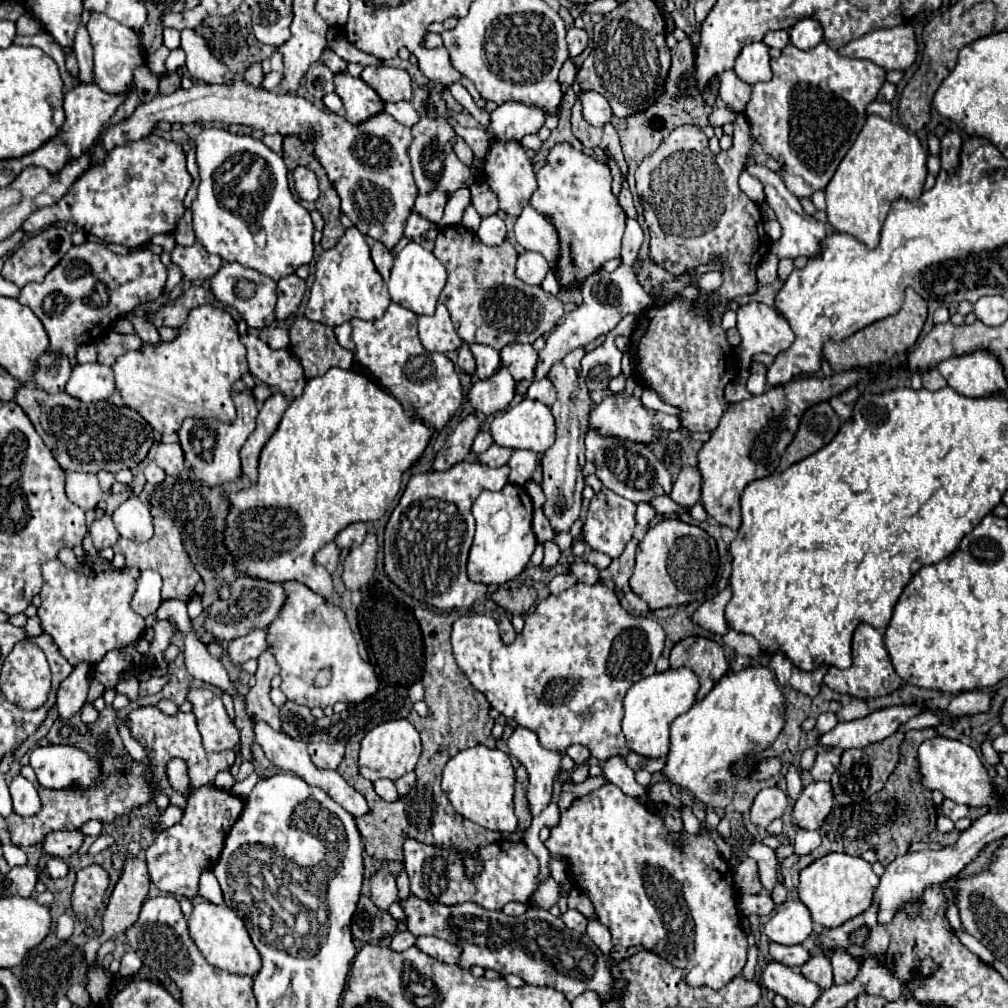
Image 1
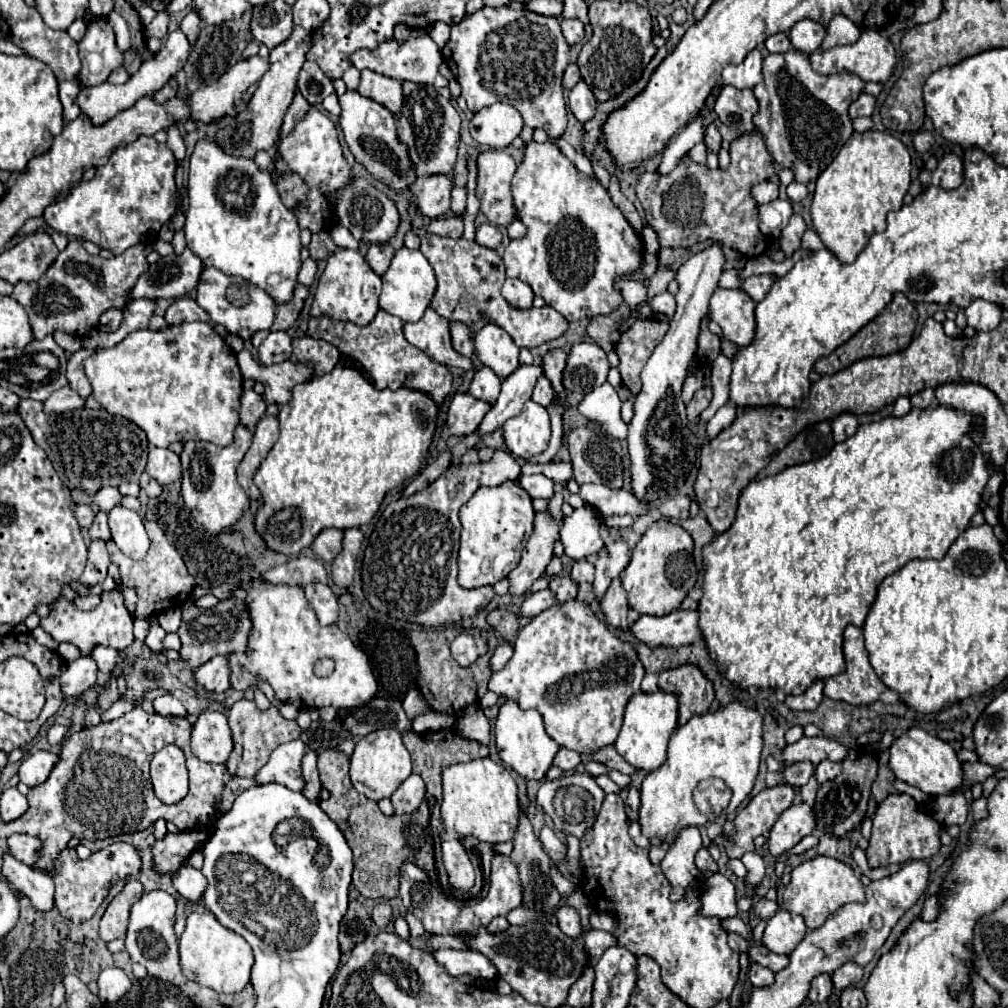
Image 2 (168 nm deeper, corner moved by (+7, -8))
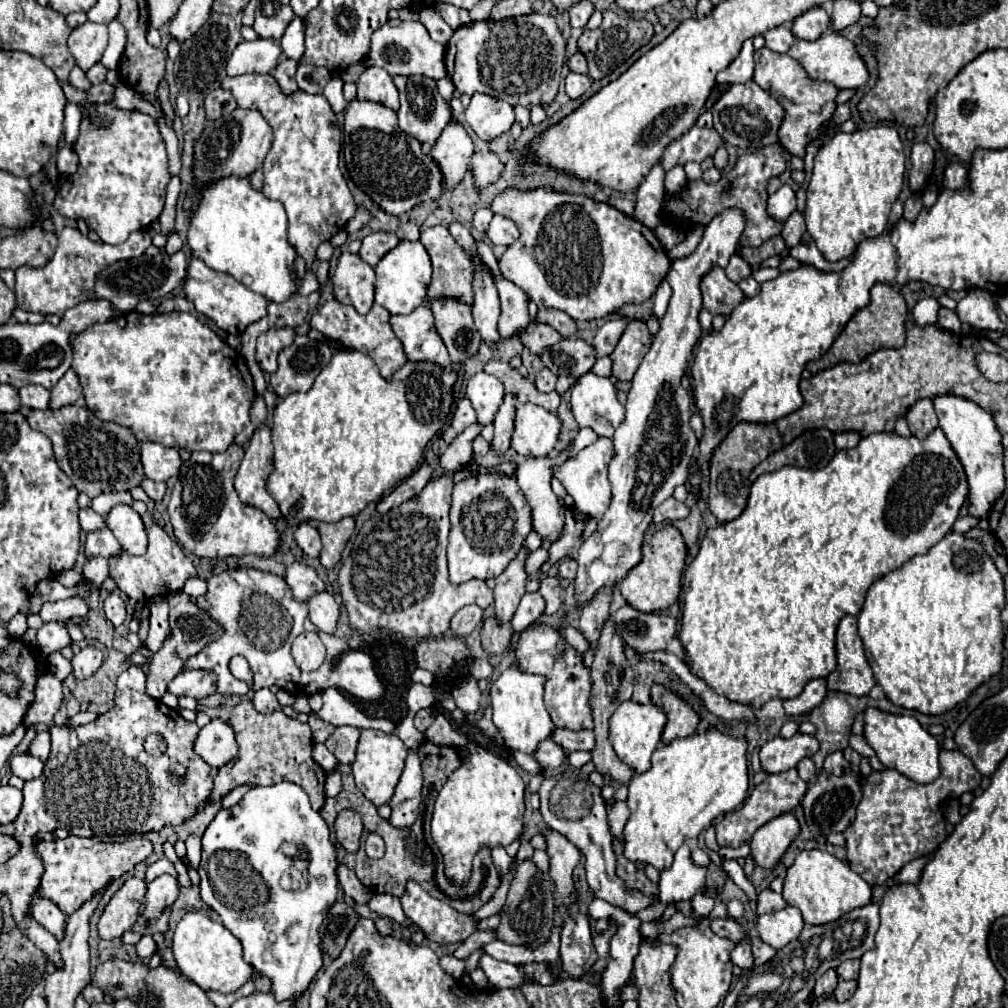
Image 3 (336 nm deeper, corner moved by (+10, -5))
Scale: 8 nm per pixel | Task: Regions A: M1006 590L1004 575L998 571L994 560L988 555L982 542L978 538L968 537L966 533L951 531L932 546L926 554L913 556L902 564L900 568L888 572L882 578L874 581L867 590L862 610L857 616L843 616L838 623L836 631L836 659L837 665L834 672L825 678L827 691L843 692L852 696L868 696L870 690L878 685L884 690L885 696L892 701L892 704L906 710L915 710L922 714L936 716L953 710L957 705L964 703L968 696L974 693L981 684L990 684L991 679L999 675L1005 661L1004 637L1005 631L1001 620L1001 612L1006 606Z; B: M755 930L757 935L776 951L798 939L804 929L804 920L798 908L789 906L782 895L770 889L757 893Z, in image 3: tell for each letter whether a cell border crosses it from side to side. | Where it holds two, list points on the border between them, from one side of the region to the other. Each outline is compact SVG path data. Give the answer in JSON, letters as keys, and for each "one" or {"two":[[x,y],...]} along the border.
{"A":{"two":[[857,616],[856,631],[861,640],[867,662],[871,667],[873,678],[877,684]]},"B":{"two":[[787,905],[775,911],[756,915]]}}

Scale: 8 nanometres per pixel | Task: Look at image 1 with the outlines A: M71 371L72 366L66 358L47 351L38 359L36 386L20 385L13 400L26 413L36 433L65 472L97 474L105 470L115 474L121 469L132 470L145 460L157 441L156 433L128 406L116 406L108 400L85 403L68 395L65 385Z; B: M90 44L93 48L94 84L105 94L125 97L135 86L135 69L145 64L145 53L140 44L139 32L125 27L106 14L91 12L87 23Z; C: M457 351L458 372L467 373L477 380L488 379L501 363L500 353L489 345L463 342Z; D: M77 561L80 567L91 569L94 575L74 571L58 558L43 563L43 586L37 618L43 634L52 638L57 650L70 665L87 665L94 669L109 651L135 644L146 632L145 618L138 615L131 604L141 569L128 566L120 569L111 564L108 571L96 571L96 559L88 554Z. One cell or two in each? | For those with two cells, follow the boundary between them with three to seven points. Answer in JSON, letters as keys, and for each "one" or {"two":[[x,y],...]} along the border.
{"A":{"two":[[36,386],[48,392],[64,392]]},"B":"one","C":{"two":[[469,344],[468,349],[474,359],[475,376]]},"D":"one"}

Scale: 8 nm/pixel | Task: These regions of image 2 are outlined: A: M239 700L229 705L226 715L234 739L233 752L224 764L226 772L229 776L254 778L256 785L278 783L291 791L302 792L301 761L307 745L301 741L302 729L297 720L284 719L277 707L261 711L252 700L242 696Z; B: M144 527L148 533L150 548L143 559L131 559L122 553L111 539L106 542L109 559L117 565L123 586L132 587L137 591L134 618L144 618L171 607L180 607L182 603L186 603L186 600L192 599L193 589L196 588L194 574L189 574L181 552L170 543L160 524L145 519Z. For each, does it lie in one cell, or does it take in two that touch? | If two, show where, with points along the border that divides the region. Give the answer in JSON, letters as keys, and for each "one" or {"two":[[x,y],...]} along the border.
{"A":{"two":[[299,738],[279,744],[270,753],[268,759],[254,777]]},"B":"one"}

